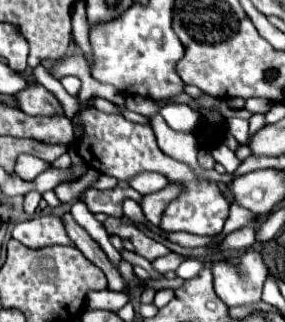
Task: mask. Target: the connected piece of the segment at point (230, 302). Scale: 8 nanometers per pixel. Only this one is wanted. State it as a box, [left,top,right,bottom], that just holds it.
[212,250,268,306]

